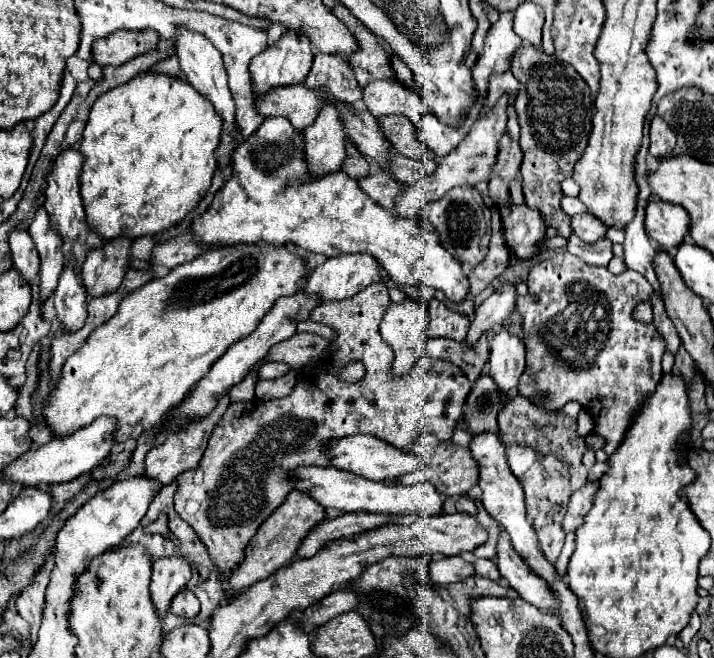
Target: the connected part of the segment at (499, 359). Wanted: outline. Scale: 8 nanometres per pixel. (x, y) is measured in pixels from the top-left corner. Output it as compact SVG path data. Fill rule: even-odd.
M502 328L490 342L490 376L502 394L512 396L520 374L524 372L524 344L520 336L512 336Z

